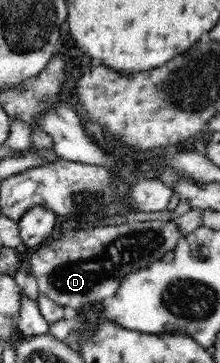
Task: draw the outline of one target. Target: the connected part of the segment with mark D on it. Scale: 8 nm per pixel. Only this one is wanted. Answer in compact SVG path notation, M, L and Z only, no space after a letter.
M132 221L130 225L80 229L74 237L62 237L30 255L24 270L36 278L40 294L46 299L80 313L86 307L99 307L110 300L128 273L146 269L162 260L181 236L172 221Z

